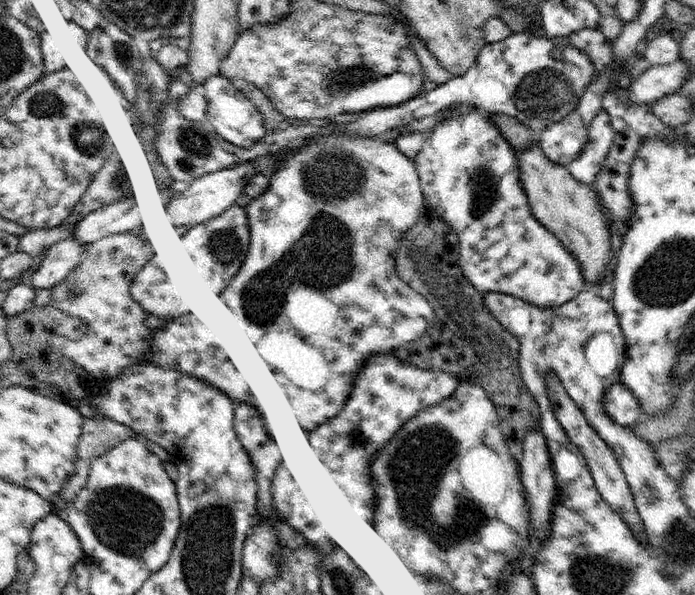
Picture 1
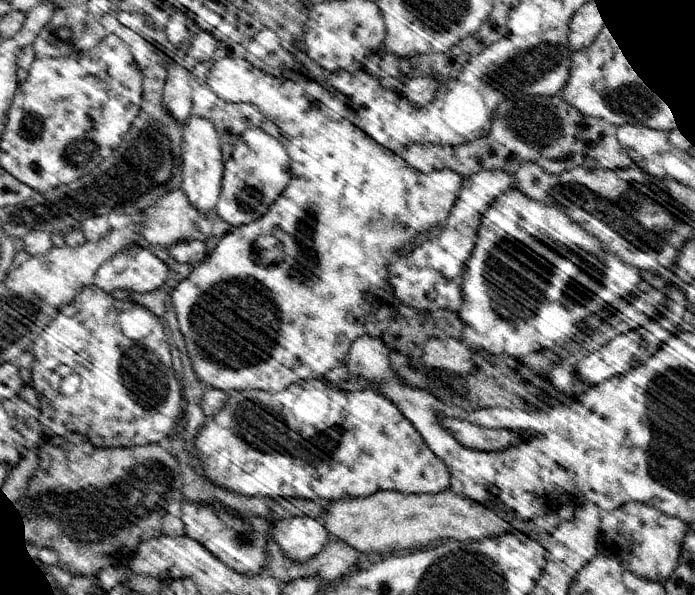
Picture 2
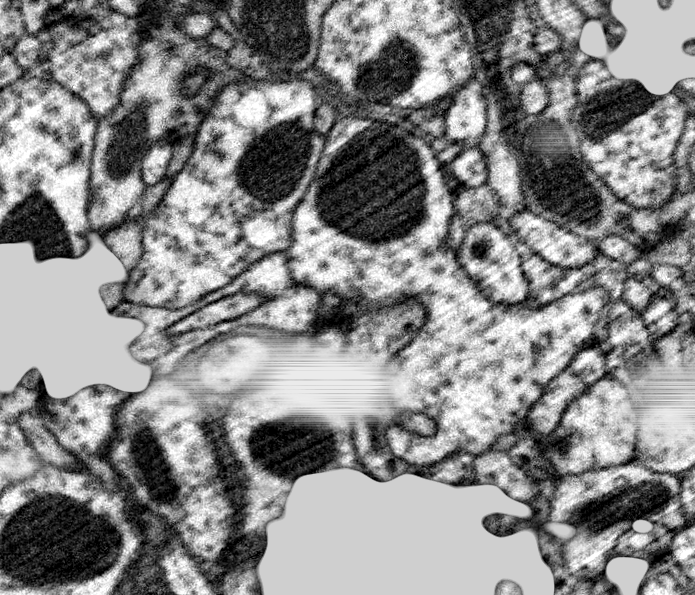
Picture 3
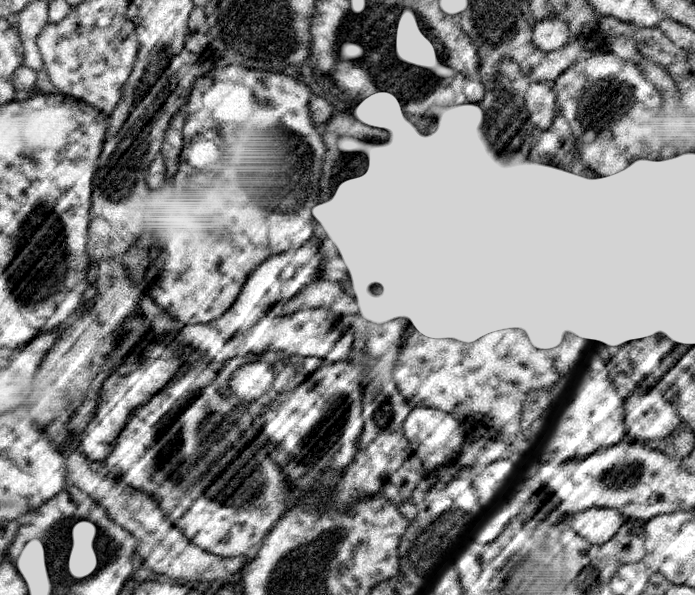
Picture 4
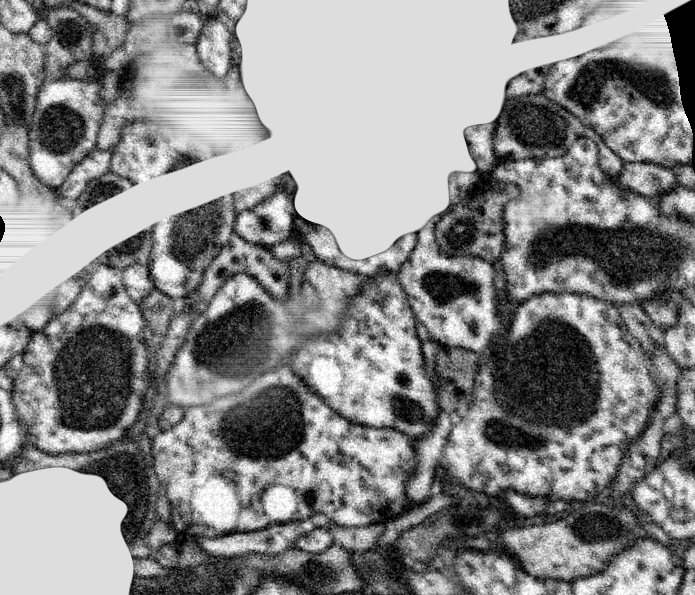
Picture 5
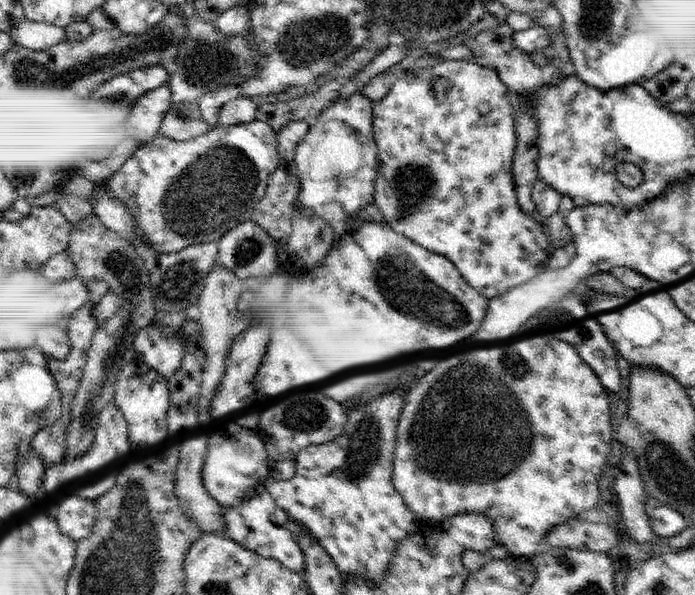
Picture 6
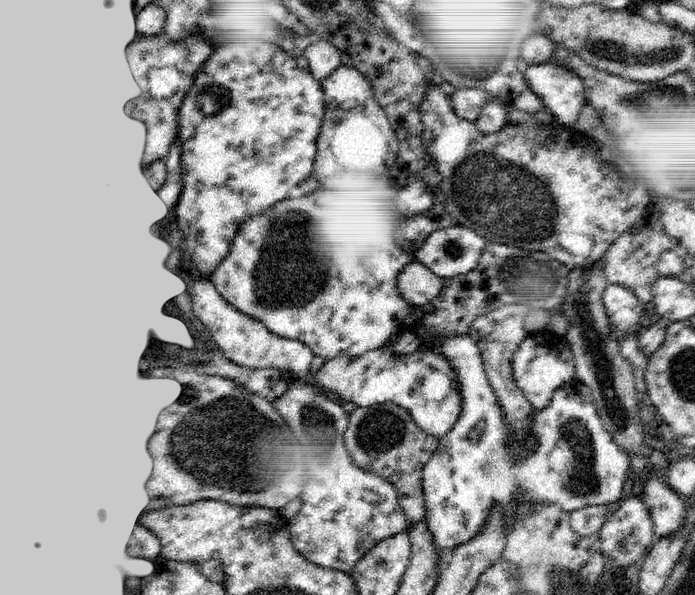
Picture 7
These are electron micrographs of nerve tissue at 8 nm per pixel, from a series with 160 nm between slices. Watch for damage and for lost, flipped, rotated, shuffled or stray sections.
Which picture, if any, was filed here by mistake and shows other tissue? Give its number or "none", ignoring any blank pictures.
none

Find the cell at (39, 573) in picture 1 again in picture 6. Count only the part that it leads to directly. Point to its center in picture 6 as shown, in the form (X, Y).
(76, 517)

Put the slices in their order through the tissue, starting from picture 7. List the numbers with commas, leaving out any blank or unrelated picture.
7, 6, 5, 4, 3, 2, 1

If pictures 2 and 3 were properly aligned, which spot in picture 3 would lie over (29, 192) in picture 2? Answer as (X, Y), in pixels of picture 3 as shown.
(592, 67)

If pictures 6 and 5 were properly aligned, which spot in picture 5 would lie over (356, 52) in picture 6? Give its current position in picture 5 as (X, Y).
(118, 413)

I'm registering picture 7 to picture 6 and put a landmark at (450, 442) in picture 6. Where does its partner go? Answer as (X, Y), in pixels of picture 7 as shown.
(243, 461)

